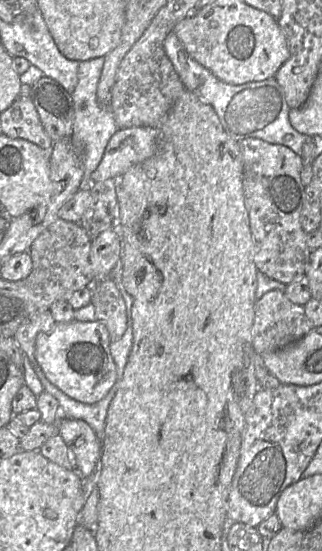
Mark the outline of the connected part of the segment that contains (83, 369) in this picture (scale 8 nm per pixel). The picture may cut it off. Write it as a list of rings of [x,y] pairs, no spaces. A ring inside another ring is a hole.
[[[98,320],[56,323],[50,331],[38,334],[35,357],[48,381],[65,395],[85,404],[94,404],[105,397],[117,382],[110,343],[107,327]]]

